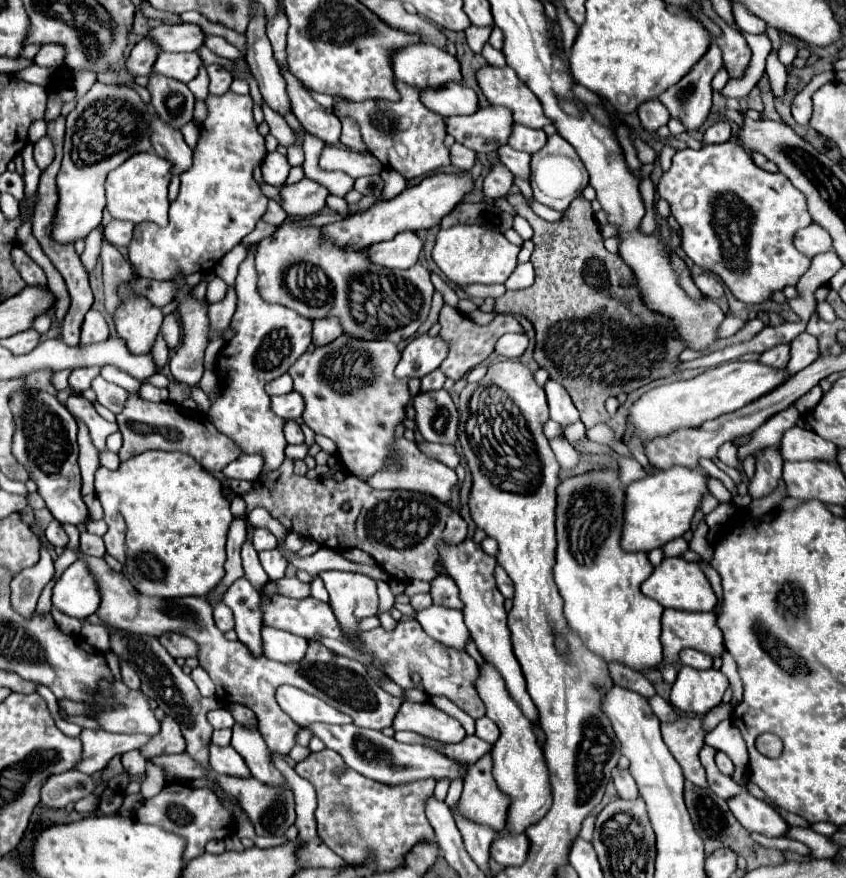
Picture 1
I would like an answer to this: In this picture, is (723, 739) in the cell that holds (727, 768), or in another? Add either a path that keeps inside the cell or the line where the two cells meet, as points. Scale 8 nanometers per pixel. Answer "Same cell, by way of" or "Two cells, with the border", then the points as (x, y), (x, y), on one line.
Two cells, with the border (716, 750), (724, 751), (731, 758), (731, 761), (734, 763), (734, 766)

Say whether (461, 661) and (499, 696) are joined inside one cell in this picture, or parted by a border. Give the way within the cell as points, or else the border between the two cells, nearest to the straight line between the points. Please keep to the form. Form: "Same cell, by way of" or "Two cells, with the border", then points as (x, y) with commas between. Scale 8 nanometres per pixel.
Two cells, with the border (479, 665), (478, 677), (477, 679), (475, 679), (474, 686), (477, 695), (479, 695), (481, 701), (485, 704), (486, 716)

